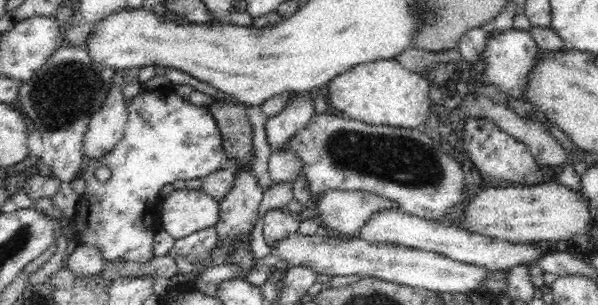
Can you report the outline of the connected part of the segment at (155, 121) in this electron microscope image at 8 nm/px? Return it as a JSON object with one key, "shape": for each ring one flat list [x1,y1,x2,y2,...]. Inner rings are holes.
{"shape":[[155,82,155,88,144,89,128,100,128,119,124,127,124,136,115,145,115,149,99,161,87,163,82,179,86,188,80,197,76,213,73,216,77,234,76,244,99,248,107,261,139,261,145,263,152,257,153,237,160,228,159,214,161,201,155,201,159,189,165,183,177,179,183,181,207,178,218,170,234,170,234,163,225,152,222,133,218,122,207,106,191,105,177,97,175,93,165,93],[107,166,111,169,111,178,106,183,96,179,97,168]]}

